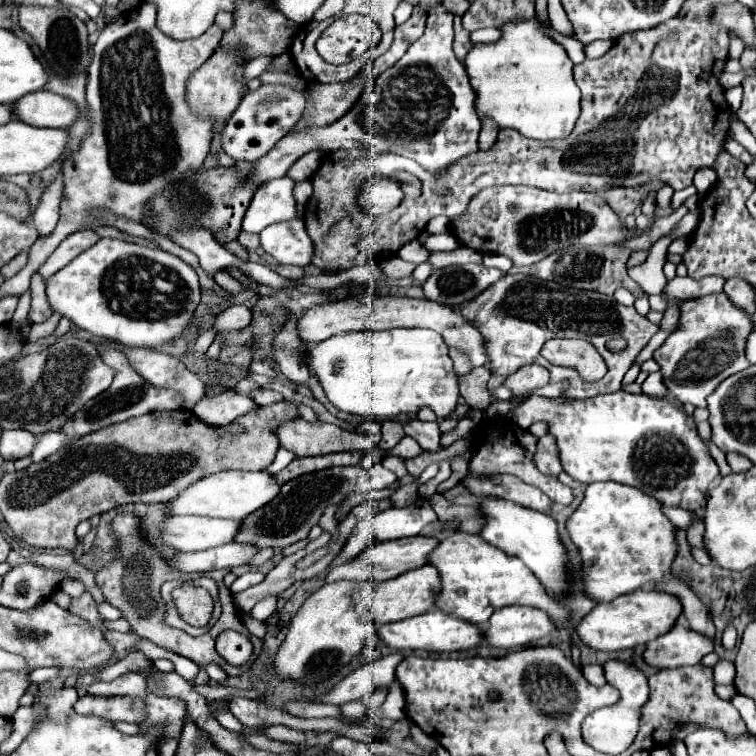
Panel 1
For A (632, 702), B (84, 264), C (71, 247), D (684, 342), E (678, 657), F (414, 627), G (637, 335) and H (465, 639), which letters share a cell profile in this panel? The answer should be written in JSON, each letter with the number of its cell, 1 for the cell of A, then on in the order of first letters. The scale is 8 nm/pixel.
{"A":1,"B":2,"C":3,"D":4,"E":5,"F":6,"G":7,"H":6}

